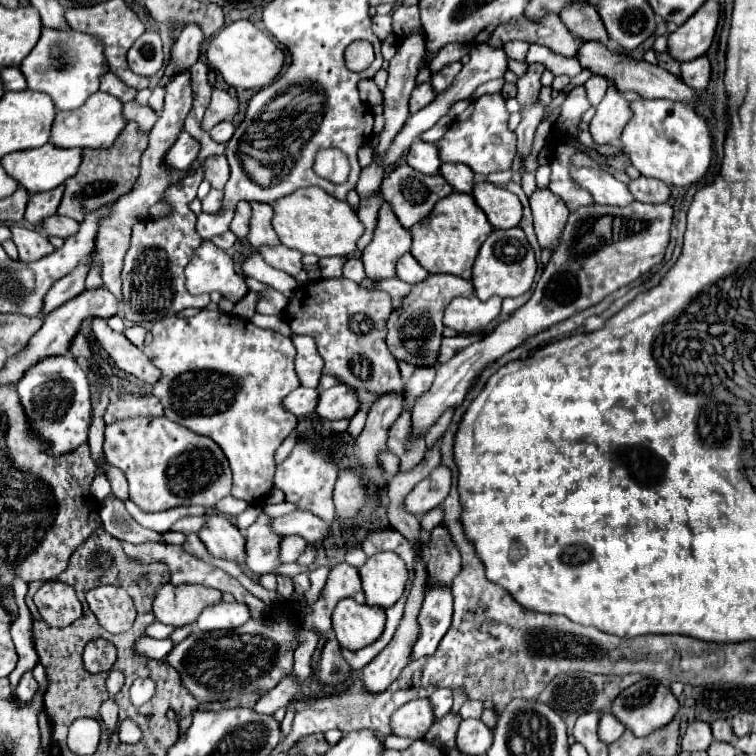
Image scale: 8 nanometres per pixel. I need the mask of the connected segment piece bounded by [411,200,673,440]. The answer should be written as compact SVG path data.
M637 200L623 208L593 204L571 212L559 244L555 250L551 250L551 258L529 302L499 322L493 330L485 332L483 338L437 368L437 378L433 380L431 388L413 404L411 440L423 438L433 426L433 418L439 420L445 410L457 408L465 400L477 376L503 354L525 344L549 326L559 324L591 306L597 306L603 298L623 286L629 286L647 274L655 264L659 264L669 242L671 218L673 208L669 204L643 204Z

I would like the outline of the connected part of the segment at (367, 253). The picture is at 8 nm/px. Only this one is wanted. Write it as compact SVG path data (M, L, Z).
M385 202L379 210L379 224L369 248L363 250L361 260L365 264L367 278L393 278L397 260L411 248L411 230L405 230L391 204Z

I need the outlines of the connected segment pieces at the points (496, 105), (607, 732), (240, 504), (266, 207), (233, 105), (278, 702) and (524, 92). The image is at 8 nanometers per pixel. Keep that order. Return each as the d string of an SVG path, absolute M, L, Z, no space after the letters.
M501 92L485 94L473 100L467 106L467 110L451 122L447 134L437 142L439 156L443 156L443 163L467 164L477 176L509 170L515 158L517 138L515 132L507 128L507 120L509 120L509 112L505 108L505 98L501 96Z
M605 712L601 716L601 722L599 722L599 738L605 742L605 744L611 744L615 742L621 734L625 732L625 726L609 712Z
M227 496L225 500L219 500L217 504L215 504L215 508L217 510L245 510L249 504L245 504L243 500L237 500L237 498L233 498L233 496Z
M251 202L251 232L249 232L249 242L259 248L261 244L279 244L279 238L271 226L273 218L273 208L271 204L261 204L261 202Z
M213 90L213 98L211 98L211 104L205 112L205 118L201 122L201 130L209 132L215 124L223 122L225 118L233 118L237 114L237 98L229 96L225 90Z
M287 676L287 678L281 680L271 692L263 694L263 696L259 698L259 702L255 704L253 710L255 710L257 714L273 714L277 708L287 706L289 700L297 694L297 690L299 690L299 684L297 684L291 676Z
M529 64L527 72L523 76L519 76L517 80L517 100L521 106L527 106L531 100L535 100L539 96L541 90L541 74L543 74L545 66L543 64Z

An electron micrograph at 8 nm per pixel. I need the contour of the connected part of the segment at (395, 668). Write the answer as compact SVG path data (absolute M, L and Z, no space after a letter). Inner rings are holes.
M417 556L415 558L415 580L413 580L413 588L411 588L411 594L407 598L407 604L405 604L403 620L401 620L401 624L399 624L393 640L389 642L389 646L362 670L364 687L370 693L379 694L379 692L385 692L389 688L389 684L395 682L399 678L401 670L409 664L407 652L411 652L411 640L415 640L415 636L419 636L419 626L415 622L415 614L419 614L419 604L423 602L423 596L425 596L425 592L423 592L423 576L427 576L425 574L425 562L419 564L419 556Z

